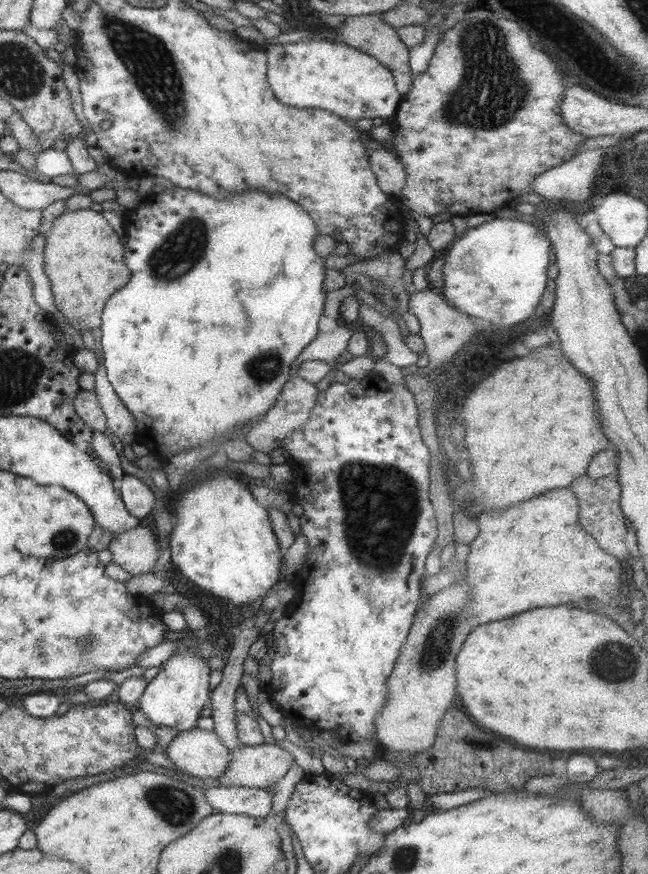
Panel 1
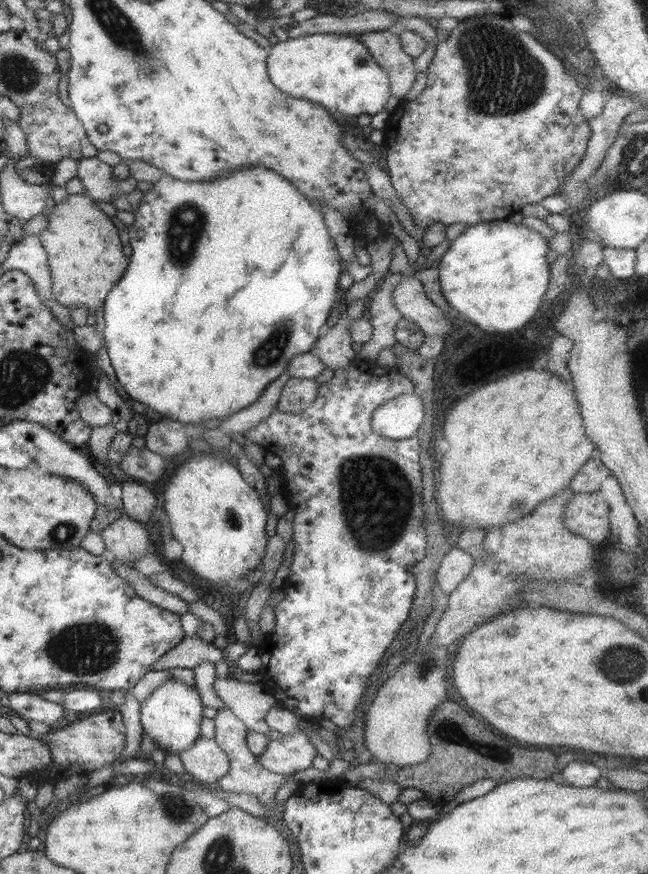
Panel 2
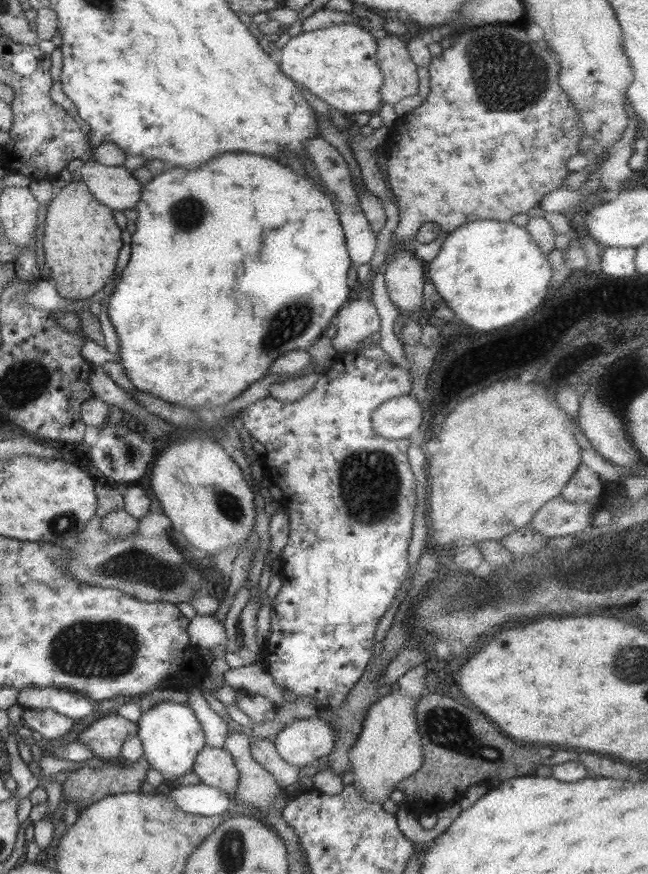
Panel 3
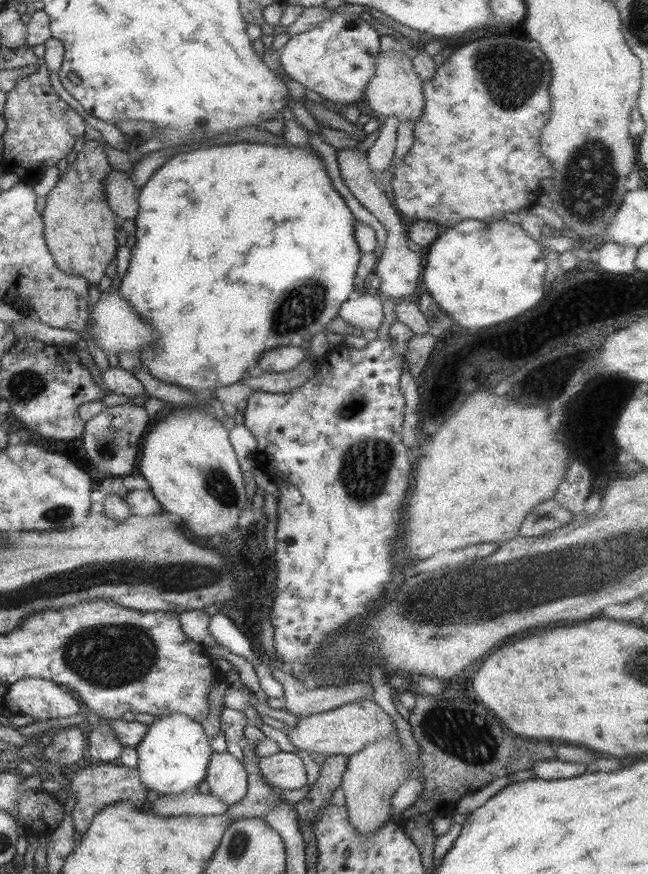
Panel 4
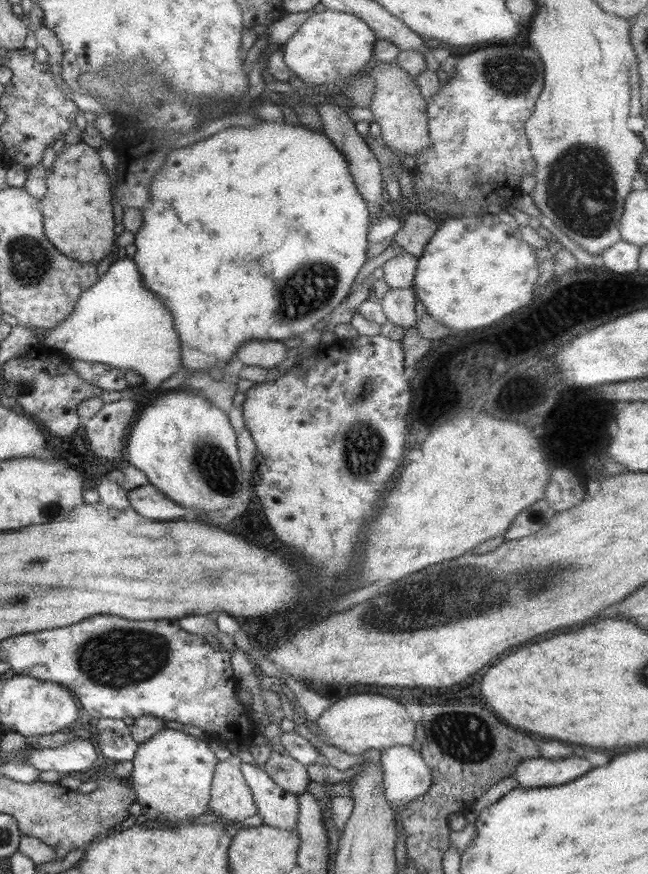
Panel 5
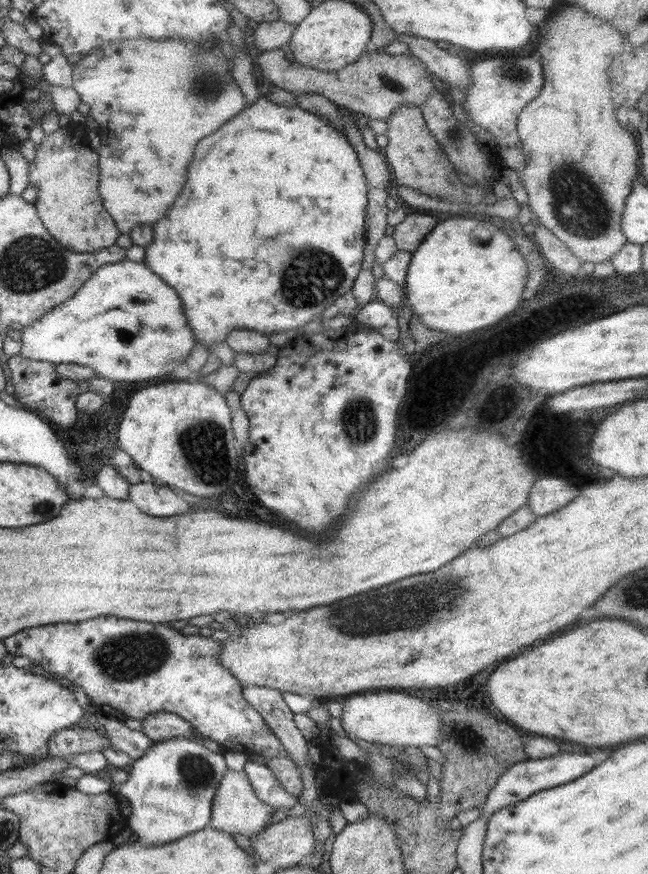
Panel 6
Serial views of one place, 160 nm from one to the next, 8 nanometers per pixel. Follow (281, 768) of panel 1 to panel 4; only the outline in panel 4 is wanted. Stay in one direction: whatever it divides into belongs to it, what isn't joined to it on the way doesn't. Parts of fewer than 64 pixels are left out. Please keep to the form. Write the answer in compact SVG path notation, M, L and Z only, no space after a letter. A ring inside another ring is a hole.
M371 698L359 699L317 714L298 718L297 724L289 729L284 729L285 735L297 752L329 755L352 755L361 750L366 742L381 740L395 734L395 726L391 717L384 713Z

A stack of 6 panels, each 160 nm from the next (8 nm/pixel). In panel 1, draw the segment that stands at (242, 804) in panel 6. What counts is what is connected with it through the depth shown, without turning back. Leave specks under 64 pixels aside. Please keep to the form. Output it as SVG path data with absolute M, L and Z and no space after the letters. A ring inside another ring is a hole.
M197 728L178 732L162 751L175 768L199 779L216 779L225 770L230 759L228 748L219 740L215 732Z

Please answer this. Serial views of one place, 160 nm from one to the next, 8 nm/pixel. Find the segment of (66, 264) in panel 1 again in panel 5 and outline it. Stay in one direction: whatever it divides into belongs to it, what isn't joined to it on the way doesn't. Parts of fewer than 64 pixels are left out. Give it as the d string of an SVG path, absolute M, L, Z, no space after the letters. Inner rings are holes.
M81 141L73 145L65 144L62 153L55 157L51 169L45 170L45 183L46 192L43 199L39 201L45 239L63 256L81 264L96 265L109 252L114 253L116 235L113 232L110 179L103 168L97 150Z

